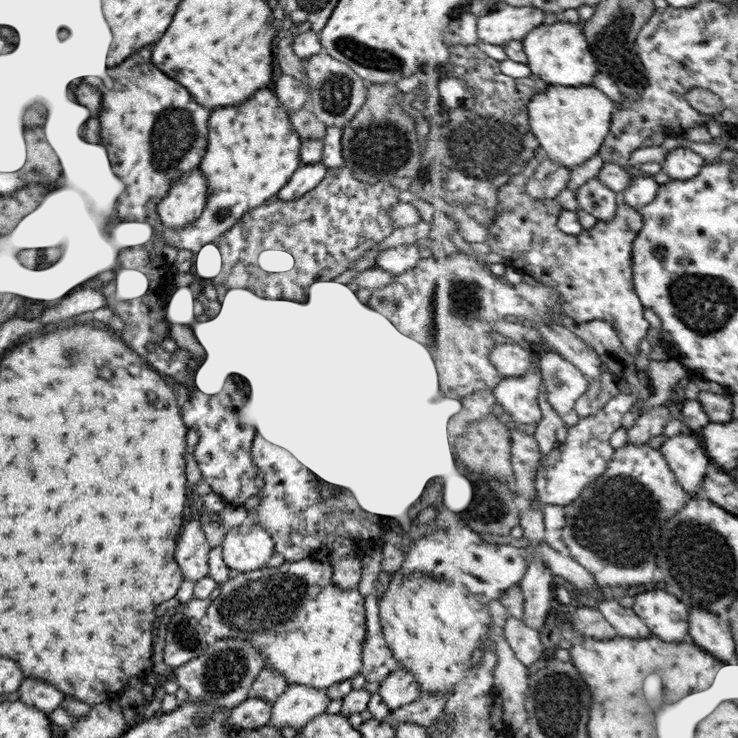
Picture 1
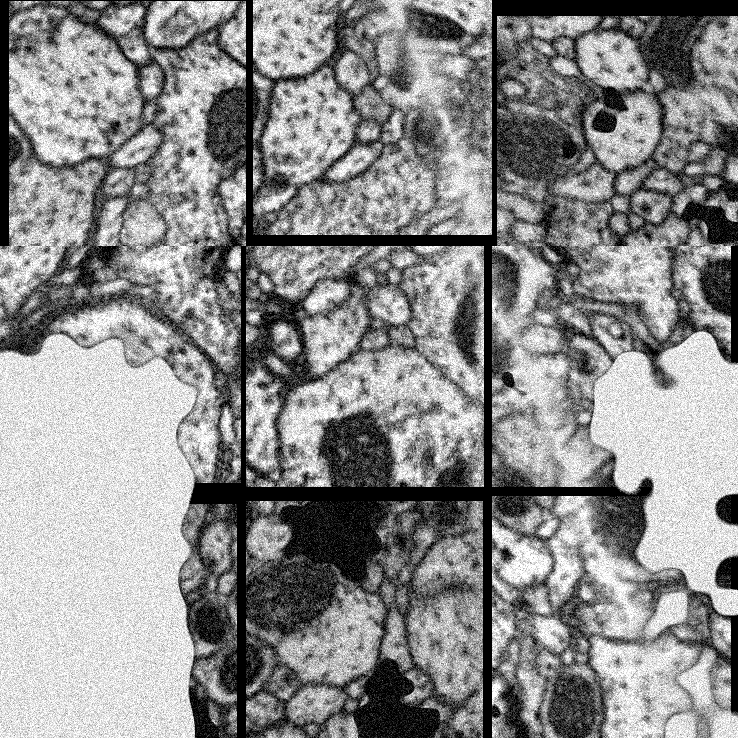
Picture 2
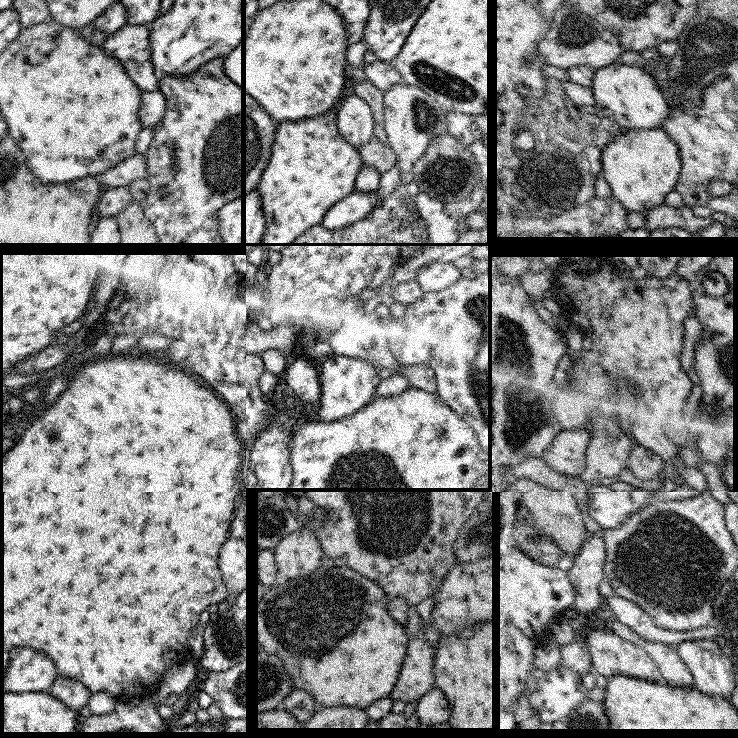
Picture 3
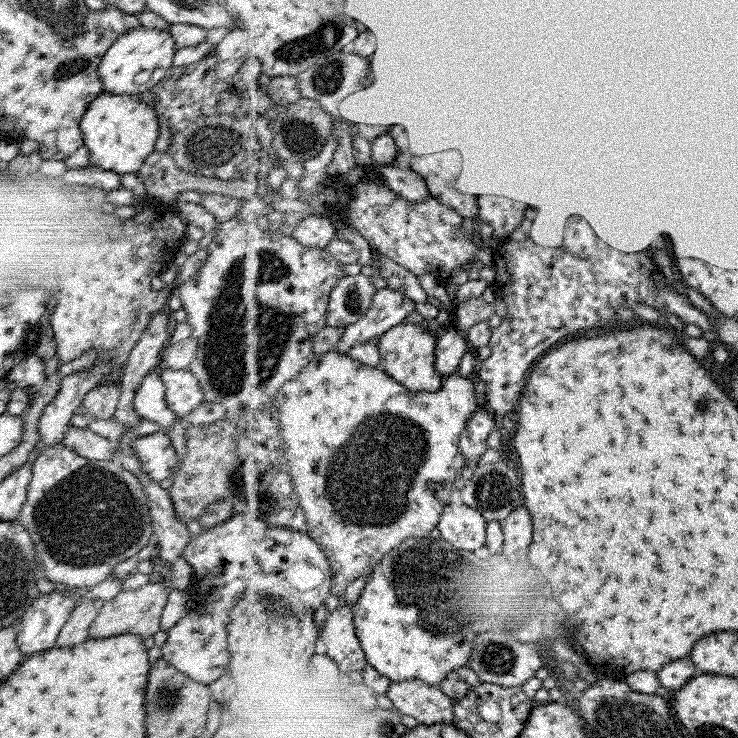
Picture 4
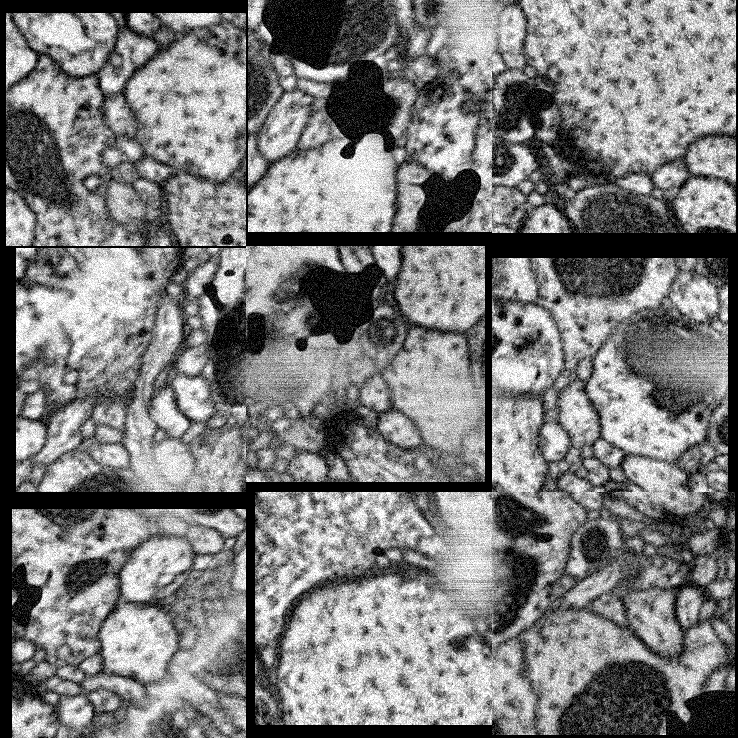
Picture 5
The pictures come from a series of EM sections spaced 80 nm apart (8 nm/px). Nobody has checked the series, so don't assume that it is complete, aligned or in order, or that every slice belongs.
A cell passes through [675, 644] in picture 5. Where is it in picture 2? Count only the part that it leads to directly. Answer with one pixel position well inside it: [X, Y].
[328, 339]

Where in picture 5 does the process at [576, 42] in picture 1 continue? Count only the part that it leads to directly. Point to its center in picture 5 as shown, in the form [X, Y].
[156, 566]

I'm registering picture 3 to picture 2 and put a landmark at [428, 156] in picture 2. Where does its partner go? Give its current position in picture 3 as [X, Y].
[429, 202]

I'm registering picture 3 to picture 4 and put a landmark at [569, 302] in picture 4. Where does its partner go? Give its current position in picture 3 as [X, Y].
[191, 345]

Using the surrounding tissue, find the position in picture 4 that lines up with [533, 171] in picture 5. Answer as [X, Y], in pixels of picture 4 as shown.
[540, 672]

